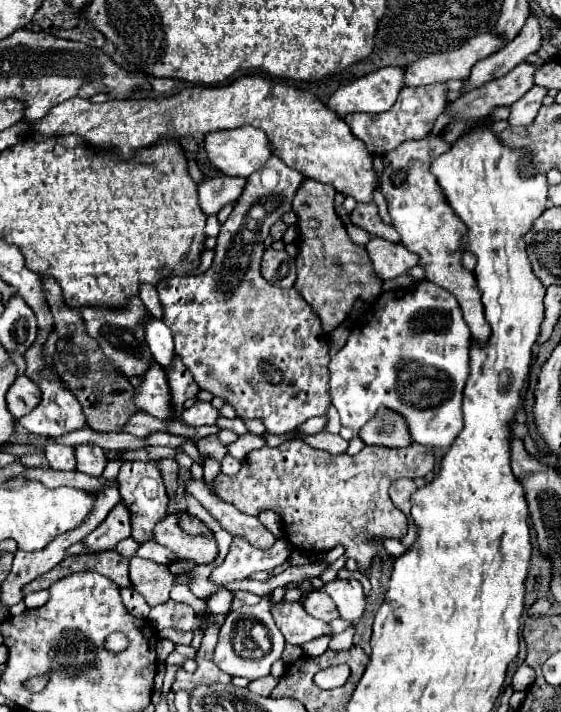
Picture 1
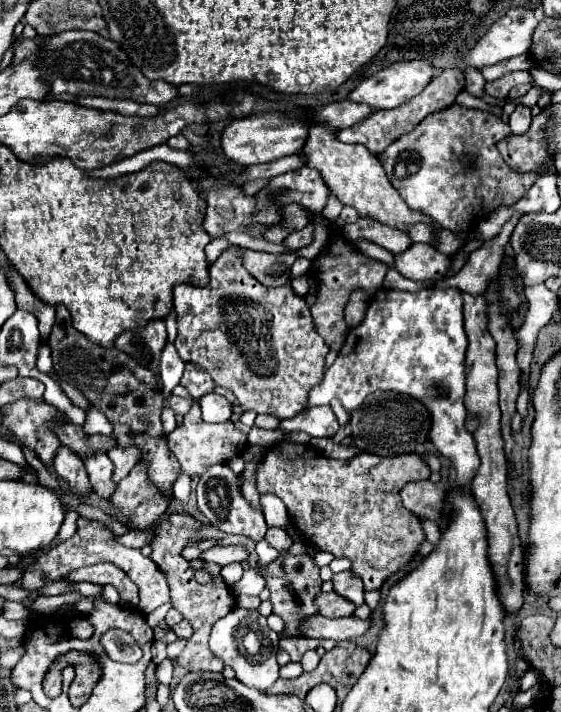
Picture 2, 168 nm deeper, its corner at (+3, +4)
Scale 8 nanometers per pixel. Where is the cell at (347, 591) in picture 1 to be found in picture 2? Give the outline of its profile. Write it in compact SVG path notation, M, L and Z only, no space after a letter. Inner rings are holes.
M340 572L332 576L332 584L334 584L334 592L340 594L342 598L350 600L356 606L364 604L364 586L360 582L360 578L354 572Z

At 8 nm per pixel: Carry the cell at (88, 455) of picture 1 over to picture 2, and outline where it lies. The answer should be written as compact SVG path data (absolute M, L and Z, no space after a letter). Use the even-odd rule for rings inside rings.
M102 452L98 454L92 454L92 456L86 456L84 458L84 466L86 466L86 472L88 472L88 478L90 478L90 484L92 488L98 492L100 498L110 498L110 494L116 490L116 486L112 484L110 480L110 474L114 470L110 458Z

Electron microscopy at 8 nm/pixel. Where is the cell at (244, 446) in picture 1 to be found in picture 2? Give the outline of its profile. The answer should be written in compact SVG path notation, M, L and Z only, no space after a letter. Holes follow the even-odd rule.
M312 406L292 420L280 420L282 432L306 432L314 438L332 438L338 432L338 420L330 406Z

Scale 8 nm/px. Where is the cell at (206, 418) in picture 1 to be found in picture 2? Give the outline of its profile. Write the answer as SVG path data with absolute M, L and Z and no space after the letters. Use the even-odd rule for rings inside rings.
M206 394L198 400L204 422L228 422L232 416L232 404L220 394Z

